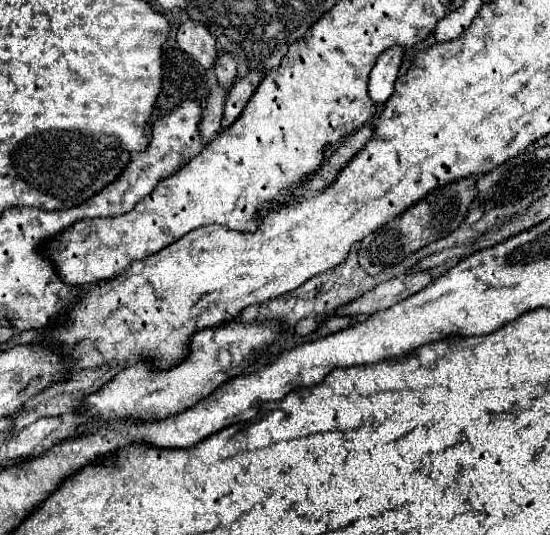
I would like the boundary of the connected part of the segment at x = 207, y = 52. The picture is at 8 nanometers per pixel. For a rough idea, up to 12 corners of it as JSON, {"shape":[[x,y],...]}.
{"shape":[[195,21],[179,25],[177,43],[211,69],[217,61],[215,37]]}

